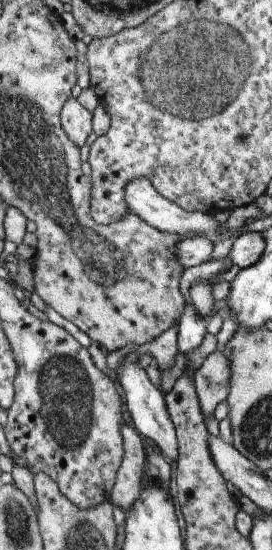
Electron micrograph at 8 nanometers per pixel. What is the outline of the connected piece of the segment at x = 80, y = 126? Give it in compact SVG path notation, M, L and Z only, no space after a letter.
M69 97L61 109L60 116L65 134L77 148L81 148L87 142L89 134L94 132L92 112L83 108L77 98Z

